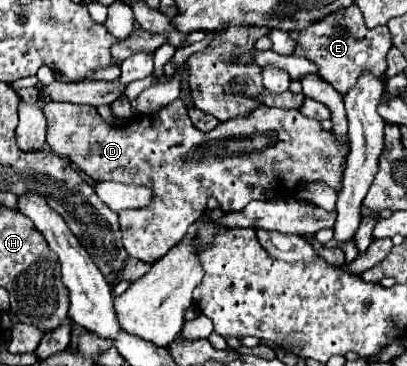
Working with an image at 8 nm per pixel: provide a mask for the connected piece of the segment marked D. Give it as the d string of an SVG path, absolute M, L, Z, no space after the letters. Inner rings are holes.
M176 98L172 104L164 106L162 110L154 112L154 114L142 114L142 116L136 116L132 118L132 122L128 124L120 124L120 126L108 126L98 114L96 114L96 108L94 106L82 106L82 104L70 104L70 102L50 102L44 106L44 114L48 118L48 146L52 148L52 152L56 152L58 156L68 156L70 162L76 166L76 168L82 168L84 174L94 180L94 182L100 182L100 180L118 180L118 182L126 182L126 184L142 184L142 186L150 186L154 190L154 202L146 208L146 210L122 210L120 212L120 230L122 230L122 242L124 242L124 248L128 250L128 254L136 260L142 260L142 262L156 262L158 258L162 258L172 246L176 246L188 232L188 228L204 214L206 210L206 200L208 196L214 196L218 200L218 204L222 206L224 212L230 212L230 210L242 210L248 202L252 200L270 200L270 198L292 198L296 188L298 188L298 182L306 180L306 182L312 182L312 180L324 180L324 184L328 184L330 188L334 188L336 192L342 190L342 172L344 172L344 160L346 160L346 154L350 150L348 142L338 142L338 138L324 130L322 124L318 120L312 120L312 118L306 118L302 116L298 110L282 110L282 108L268 108L268 106L260 106L256 110L252 110L248 116L242 116L242 118L232 118L230 122L220 122L214 130L210 132L200 132L192 126L190 118L188 118L188 110L184 106L184 102L180 98Z

